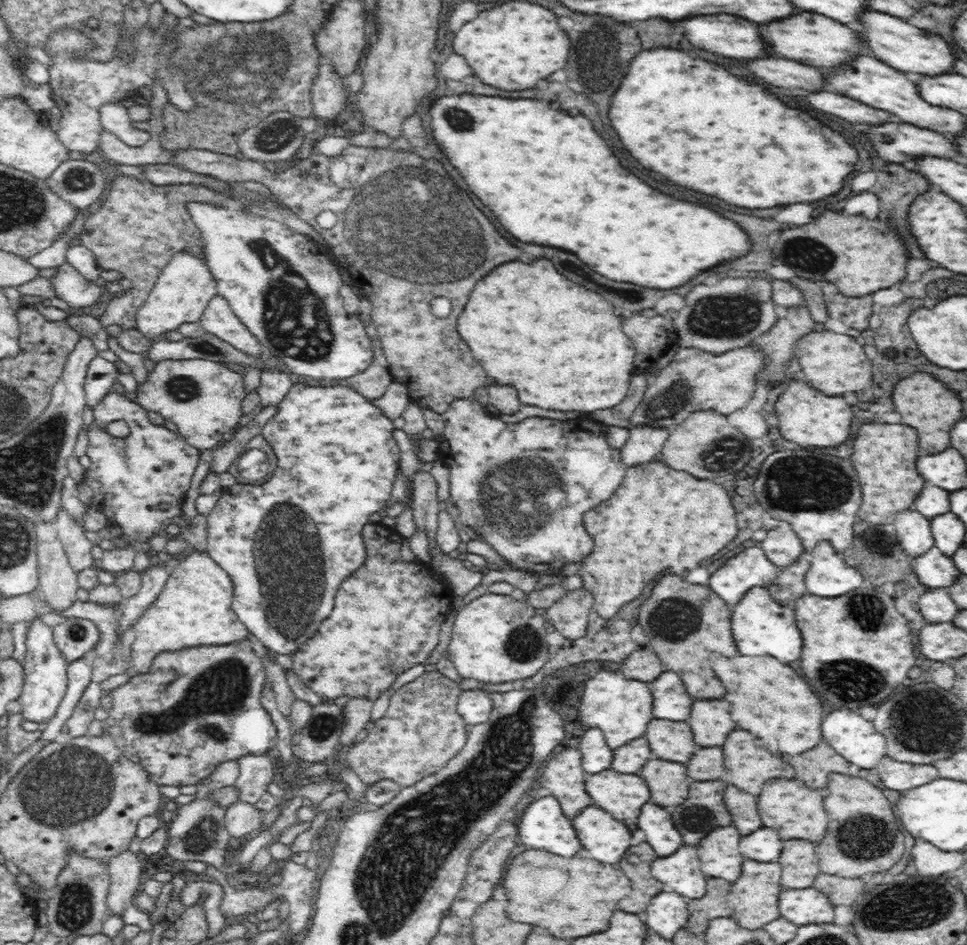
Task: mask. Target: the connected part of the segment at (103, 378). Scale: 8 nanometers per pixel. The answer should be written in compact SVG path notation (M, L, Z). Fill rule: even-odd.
M100 356L94 357L88 366L85 379L85 404L93 409L98 402L102 402L102 398L106 398L106 394L114 390L118 376L120 376L120 368L114 362Z

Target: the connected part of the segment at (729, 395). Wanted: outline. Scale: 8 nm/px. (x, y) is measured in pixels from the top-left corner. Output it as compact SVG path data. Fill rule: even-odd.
M754 343L718 356L679 345L671 362L647 386L643 399L629 418L629 426L670 428L698 411L732 414L750 402L760 368L764 368L764 356Z

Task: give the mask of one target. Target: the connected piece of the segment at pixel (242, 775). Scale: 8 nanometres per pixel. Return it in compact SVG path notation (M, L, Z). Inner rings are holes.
M267 754L263 756L242 756L238 758L239 777L235 782L240 802L257 803L272 782L272 761Z

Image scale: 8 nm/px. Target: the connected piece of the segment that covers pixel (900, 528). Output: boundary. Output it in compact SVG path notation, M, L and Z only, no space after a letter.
M915 508L899 512L892 524L896 527L897 541L908 557L924 555L935 546L930 520Z

